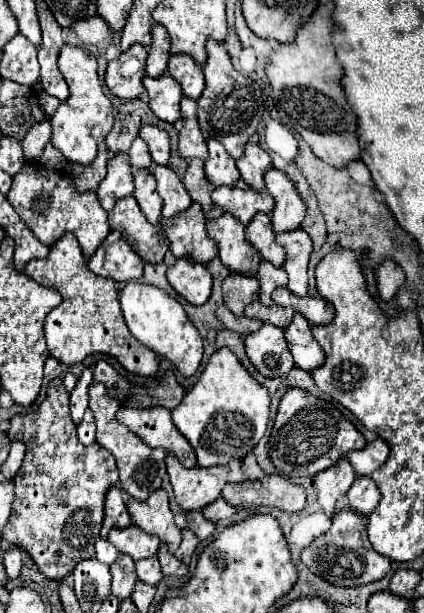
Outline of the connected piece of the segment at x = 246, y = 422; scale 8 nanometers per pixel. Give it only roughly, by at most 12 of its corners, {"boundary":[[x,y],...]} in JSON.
{"boundary":[[211,355],[173,415],[201,467],[265,435],[269,391]]}

